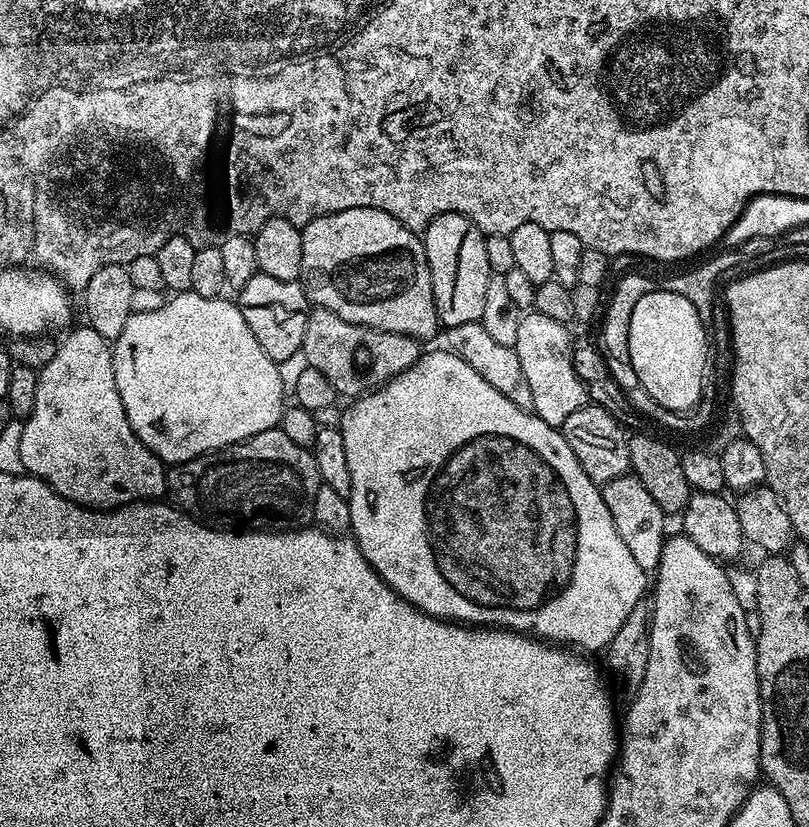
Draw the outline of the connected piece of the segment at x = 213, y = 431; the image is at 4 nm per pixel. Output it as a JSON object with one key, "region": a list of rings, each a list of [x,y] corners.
{"region":[[[194,291],[178,292],[169,295],[158,310],[150,310],[147,314],[133,312],[126,322],[122,334],[111,345],[112,365],[114,366],[114,382],[118,386],[118,398],[122,398],[122,406],[126,410],[126,418],[130,418],[130,426],[134,434],[146,447],[154,453],[165,465],[184,464],[199,456],[207,456],[213,452],[219,452],[222,448],[228,448],[231,444],[240,444],[243,440],[249,440],[254,434],[262,434],[262,430],[270,430],[280,423],[280,415],[286,407],[286,389],[282,386],[280,369],[277,361],[270,359],[266,350],[258,346],[258,338],[246,326],[246,318],[242,318],[242,310],[239,303],[228,301],[228,298],[215,300],[214,298],[202,298],[202,294]]]}

